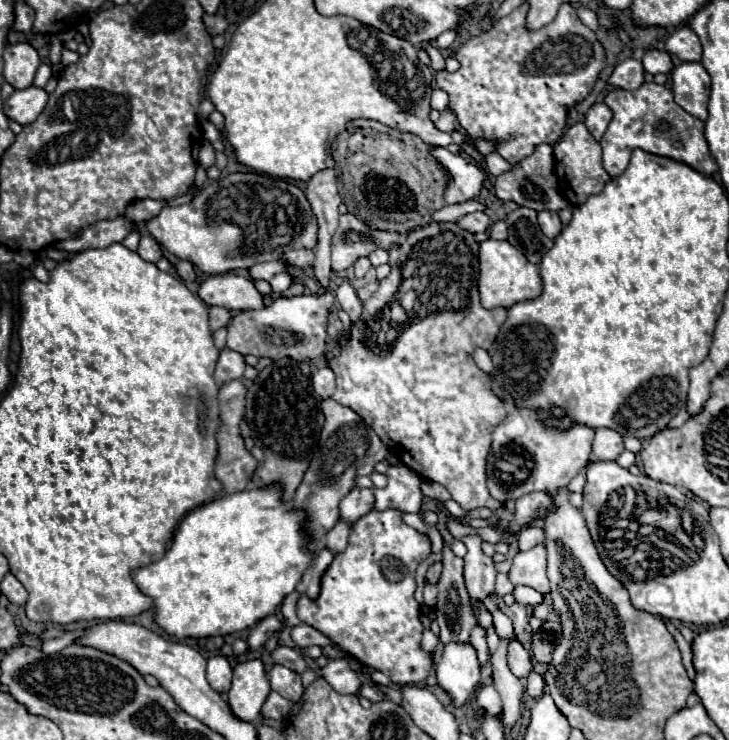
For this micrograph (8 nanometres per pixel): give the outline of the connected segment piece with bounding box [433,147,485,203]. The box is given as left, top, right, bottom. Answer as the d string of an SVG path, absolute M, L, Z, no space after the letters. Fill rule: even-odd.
M435 147L433 155L449 173L449 185L445 189L447 203L463 203L479 197L485 173L475 163L469 163L465 157L455 155L443 147Z

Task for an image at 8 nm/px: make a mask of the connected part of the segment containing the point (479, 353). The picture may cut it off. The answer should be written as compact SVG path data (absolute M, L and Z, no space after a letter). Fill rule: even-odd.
M477 349L477 351L473 353L473 357L475 357L475 363L477 363L485 373L493 373L493 371L495 371L489 355L487 355L483 349Z

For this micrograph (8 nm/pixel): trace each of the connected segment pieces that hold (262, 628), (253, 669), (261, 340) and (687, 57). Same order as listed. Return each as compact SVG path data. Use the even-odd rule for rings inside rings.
M271 615L271 617L265 617L263 621L259 621L253 629L251 629L251 635L247 639L247 645L251 649L259 649L265 645L265 641L275 633L275 631L281 631L281 621Z
M245 661L233 669L231 689L227 693L227 703L241 721L255 721L261 713L261 705L267 699L271 687L261 661Z
M299 295L279 297L271 305L257 311L239 311L227 325L227 349L241 355L269 357L273 361L289 357L293 361L315 359L325 353L327 347L327 315L335 297L327 295Z
M679 27L673 31L665 41L665 49L681 61L701 61L703 51L699 37L689 27Z

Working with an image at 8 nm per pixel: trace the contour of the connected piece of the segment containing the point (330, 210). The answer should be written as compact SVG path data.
M323 169L315 173L307 181L305 195L313 207L313 215L317 215L317 247L315 247L315 263L313 273L317 281L329 289L331 283L331 239L339 227L339 191L337 177L333 169Z

